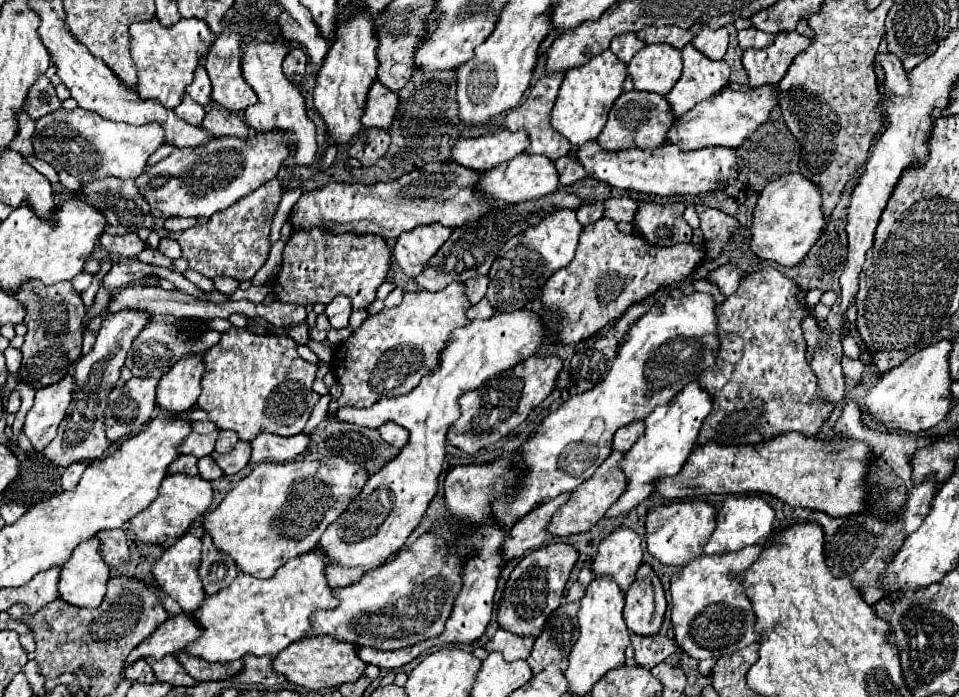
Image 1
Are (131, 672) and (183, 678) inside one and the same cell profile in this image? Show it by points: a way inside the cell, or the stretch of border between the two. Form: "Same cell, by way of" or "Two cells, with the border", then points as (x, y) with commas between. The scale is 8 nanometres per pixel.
Two cells, with the border (146, 658), (146, 661), (148, 662), (148, 665), (150, 665), (150, 667), (152, 668), (152, 671), (154, 672), (154, 675), (156, 676), (157, 680)

